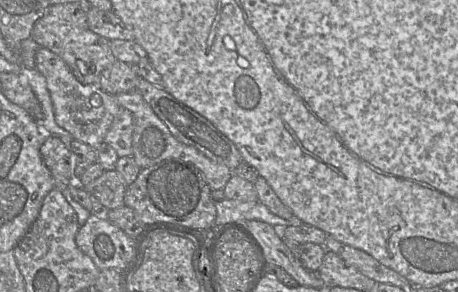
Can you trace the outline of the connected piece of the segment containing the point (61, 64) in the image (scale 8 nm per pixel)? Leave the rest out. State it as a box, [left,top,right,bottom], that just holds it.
[35,48,124,149]

